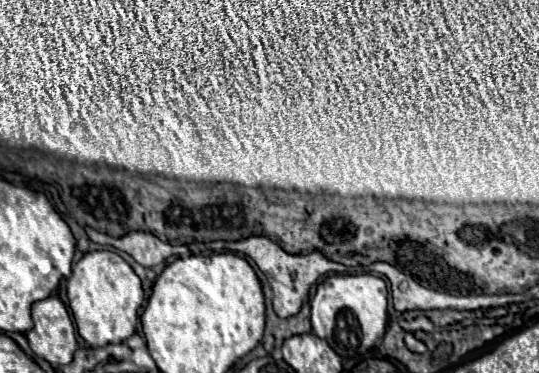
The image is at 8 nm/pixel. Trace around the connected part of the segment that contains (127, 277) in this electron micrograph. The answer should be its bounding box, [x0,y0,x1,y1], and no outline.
[68,250,144,348]

